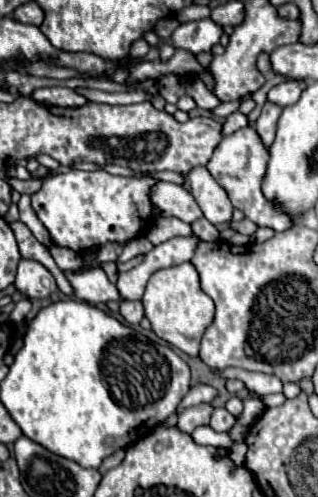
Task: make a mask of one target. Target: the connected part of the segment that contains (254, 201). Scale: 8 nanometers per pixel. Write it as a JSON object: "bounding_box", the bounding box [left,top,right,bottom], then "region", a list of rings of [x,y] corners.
{"bounding_box":[206,126,296,232],"region":[[[252,126],[240,128],[234,134],[226,136],[218,148],[214,150],[214,156],[206,164],[210,174],[216,178],[216,182],[228,192],[232,206],[242,210],[246,218],[256,222],[258,226],[272,228],[274,232],[290,230],[296,222],[290,222],[274,202],[266,202],[266,196],[262,194],[262,178],[266,176],[266,162],[270,160],[270,150],[262,146],[262,140],[258,138],[258,132]]]}

